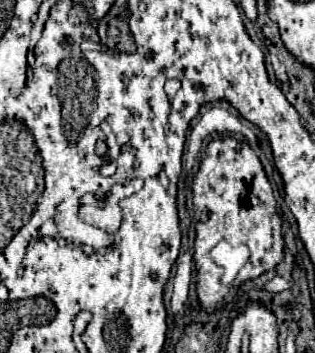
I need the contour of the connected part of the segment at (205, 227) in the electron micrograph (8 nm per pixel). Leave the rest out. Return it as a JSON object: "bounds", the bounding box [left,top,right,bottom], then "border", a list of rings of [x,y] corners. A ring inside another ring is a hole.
{"bounds":[193,137,283,311],"border":[[[221,137],[221,139],[213,139],[207,149],[205,155],[201,159],[199,171],[195,175],[193,181],[193,209],[195,209],[195,219],[197,219],[197,239],[195,239],[195,267],[197,267],[197,297],[199,303],[205,307],[205,311],[213,311],[219,307],[219,301],[223,301],[227,297],[227,289],[223,291],[223,285],[219,281],[221,277],[221,269],[215,265],[215,261],[209,257],[209,251],[221,241],[237,241],[237,235],[233,231],[253,231],[253,251],[261,251],[261,253],[253,253],[253,255],[261,255],[259,261],[253,261],[249,267],[251,275],[245,279],[253,279],[269,269],[273,269],[281,259],[283,259],[283,231],[281,231],[281,217],[277,215],[277,201],[273,197],[273,189],[271,183],[263,171],[263,165],[257,157],[255,151],[251,151],[251,147],[247,143],[239,143],[235,137]]]}

